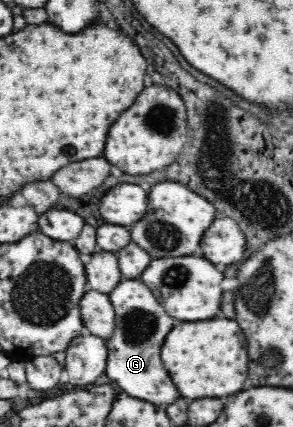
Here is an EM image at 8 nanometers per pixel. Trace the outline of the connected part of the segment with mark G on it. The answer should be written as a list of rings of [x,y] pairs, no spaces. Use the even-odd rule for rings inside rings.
[[[140,277],[122,280],[109,296],[116,308],[117,328],[107,341],[109,354],[105,379],[129,396],[156,406],[168,407],[178,403],[182,395],[178,393],[174,381],[168,377],[160,361],[160,347],[166,333],[172,329],[172,317],[166,313],[162,303],[156,301],[153,290]],[[162,325],[166,325],[166,329]]]

